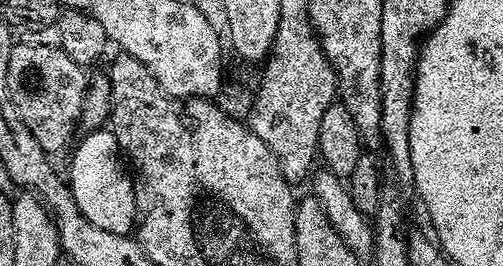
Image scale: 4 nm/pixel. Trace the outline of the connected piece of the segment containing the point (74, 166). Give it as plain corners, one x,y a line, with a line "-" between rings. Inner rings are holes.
94,129
86,135
88,136
75,149
74,156
70,159
68,190
76,201
80,215
89,223
100,229
108,229
108,233
129,236
136,227
135,180
124,166
124,159
118,150
113,130

